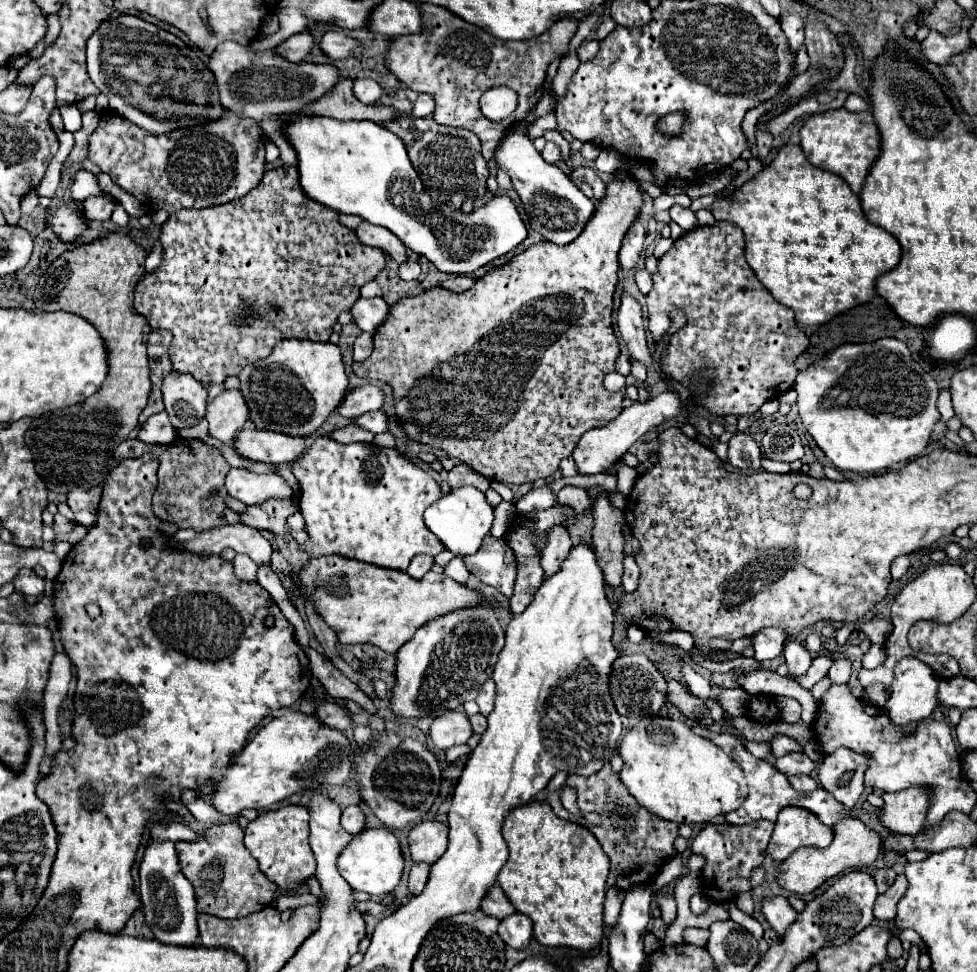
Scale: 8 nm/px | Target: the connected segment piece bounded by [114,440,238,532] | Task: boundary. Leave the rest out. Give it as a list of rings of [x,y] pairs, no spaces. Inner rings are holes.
[[[126,440],[116,448],[114,458],[124,460],[130,456],[140,456],[142,452],[156,452],[160,456],[158,468],[158,490],[156,492],[156,516],[162,522],[174,522],[178,528],[194,528],[194,530],[208,530],[218,528],[224,524],[236,524],[238,514],[232,512],[224,504],[226,488],[224,478],[230,470],[230,464],[224,460],[222,452],[216,446],[208,446],[200,440],[176,440],[172,444],[162,446],[146,446],[138,440]]]

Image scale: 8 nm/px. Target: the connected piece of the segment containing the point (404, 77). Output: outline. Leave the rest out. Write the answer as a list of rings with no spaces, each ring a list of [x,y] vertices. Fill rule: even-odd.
[[[420,4],[420,16],[424,26],[422,32],[396,36],[390,40],[390,48],[386,52],[386,68],[410,90],[426,92],[434,98],[436,108],[432,118],[438,124],[474,132],[480,138],[484,160],[490,160],[502,138],[502,132],[508,126],[520,122],[540,100],[544,92],[546,68],[554,58],[568,54],[568,42],[578,30],[578,20],[568,16],[552,24],[552,28],[538,38],[506,42],[490,36],[486,30],[476,28],[474,24],[464,22],[440,6]],[[500,84],[516,90],[520,108],[516,108],[508,118],[492,122],[480,112],[478,100],[488,88]]]

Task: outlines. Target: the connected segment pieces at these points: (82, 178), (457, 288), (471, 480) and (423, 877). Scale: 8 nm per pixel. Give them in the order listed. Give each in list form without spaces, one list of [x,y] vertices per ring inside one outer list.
[[[78,170],[76,176],[74,176],[74,184],[70,186],[70,192],[72,192],[72,198],[76,202],[82,202],[86,200],[86,196],[100,196],[104,194],[100,188],[98,188],[98,182],[96,182],[96,176],[86,172],[86,170]]]
[[[452,276],[452,278],[444,280],[444,282],[440,282],[438,286],[446,288],[450,292],[462,292],[462,290],[468,290],[472,284],[474,284],[474,280],[468,278],[468,276]]]
[[[458,464],[458,466],[454,466],[454,468],[448,472],[448,484],[450,484],[452,490],[456,490],[456,488],[460,488],[460,486],[464,486],[464,484],[472,484],[472,486],[480,488],[482,492],[488,490],[488,478],[482,476],[482,474],[478,474],[478,472],[474,472],[474,470],[472,470],[470,466],[466,466],[466,464]]]
[[[414,864],[410,870],[410,880],[408,880],[408,888],[412,894],[420,894],[428,882],[428,872],[430,872],[430,864]]]

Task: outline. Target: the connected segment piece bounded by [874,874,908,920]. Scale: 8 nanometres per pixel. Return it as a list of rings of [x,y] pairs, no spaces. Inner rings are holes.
[[[900,874],[896,878],[896,882],[882,896],[878,896],[878,900],[874,904],[874,916],[878,920],[894,920],[896,906],[900,902],[900,898],[904,896],[906,888],[908,888],[908,880],[906,880],[904,874]]]

